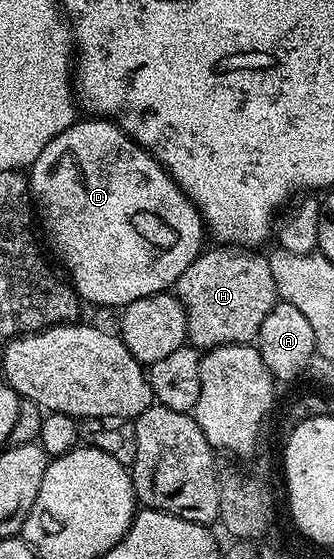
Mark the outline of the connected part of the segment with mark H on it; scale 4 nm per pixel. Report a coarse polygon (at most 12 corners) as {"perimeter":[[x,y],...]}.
{"perimeter":[[198,253],[175,295],[198,351],[248,345],[279,300],[268,256]]}

